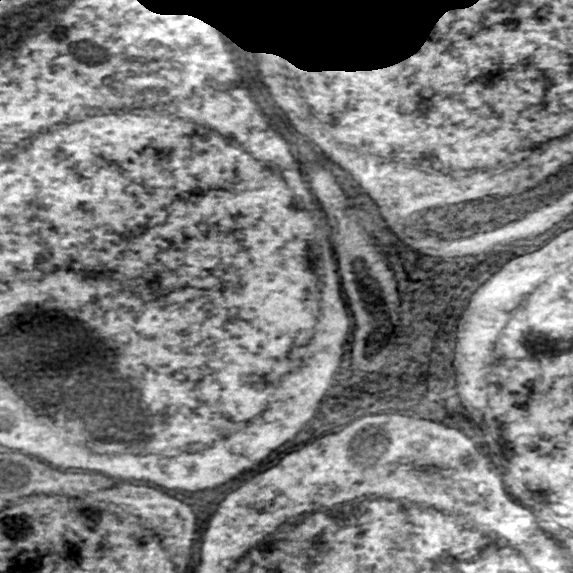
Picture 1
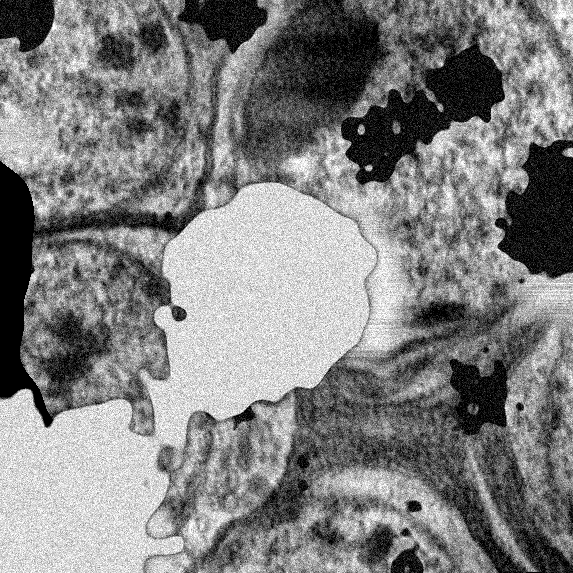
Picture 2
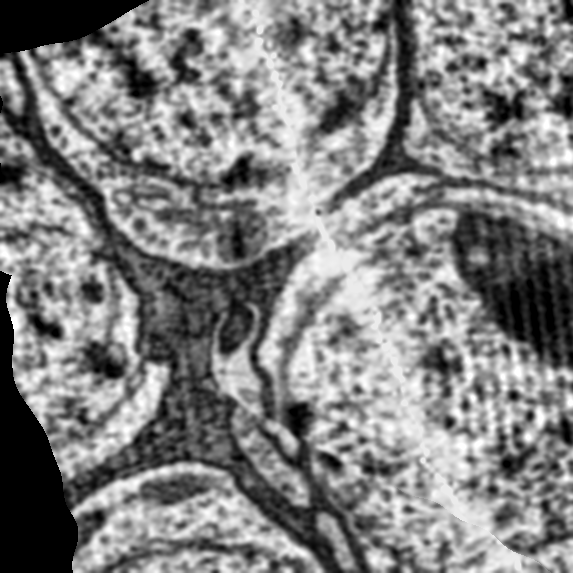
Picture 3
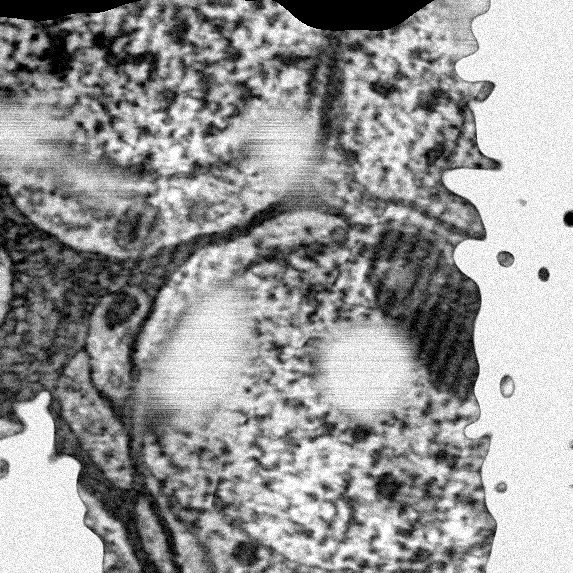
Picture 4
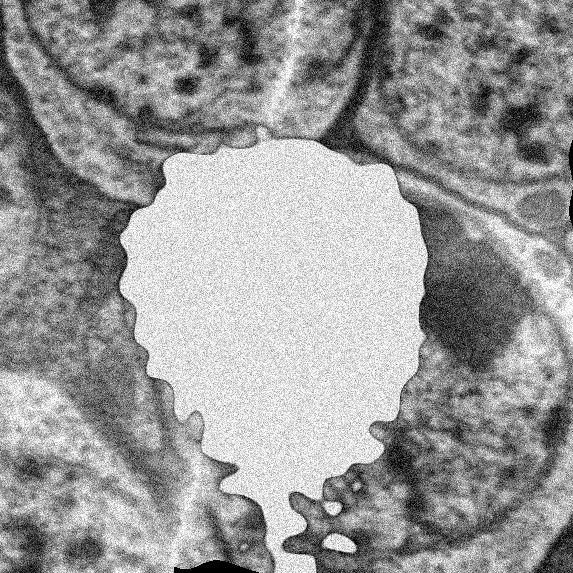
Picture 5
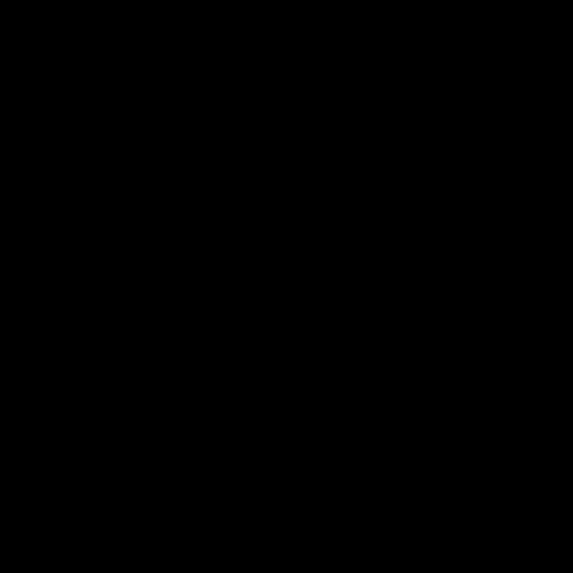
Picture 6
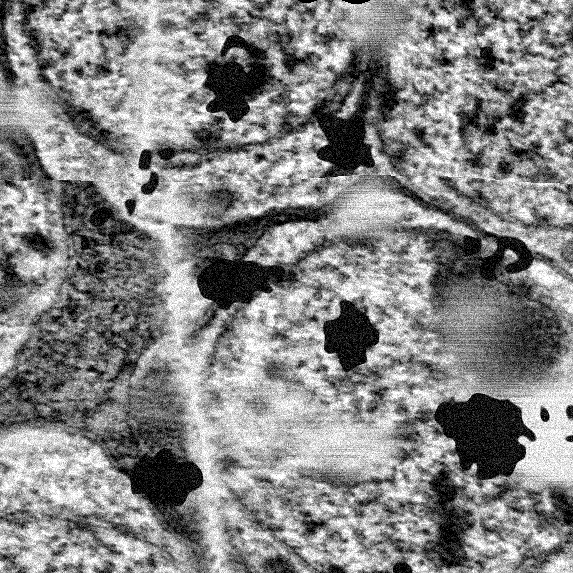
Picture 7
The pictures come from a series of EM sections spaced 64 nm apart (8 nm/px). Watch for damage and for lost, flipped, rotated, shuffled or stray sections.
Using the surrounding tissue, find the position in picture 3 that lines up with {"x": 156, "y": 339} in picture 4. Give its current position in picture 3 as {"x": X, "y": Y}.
{"x": 278, "y": 343}

